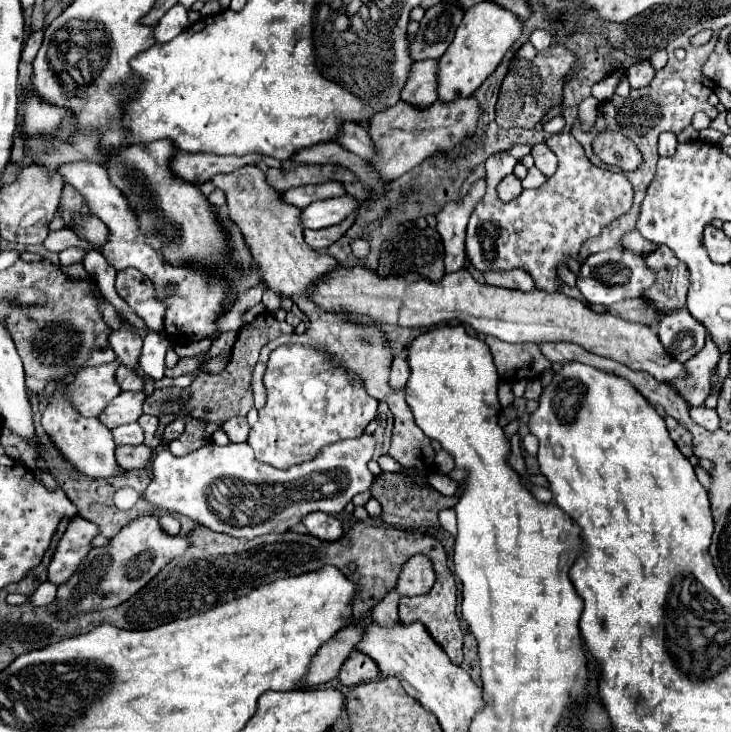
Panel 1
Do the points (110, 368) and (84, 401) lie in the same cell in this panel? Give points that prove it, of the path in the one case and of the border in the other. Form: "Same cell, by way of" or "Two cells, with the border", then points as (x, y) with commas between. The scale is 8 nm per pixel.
Same cell, by way of (96, 383)

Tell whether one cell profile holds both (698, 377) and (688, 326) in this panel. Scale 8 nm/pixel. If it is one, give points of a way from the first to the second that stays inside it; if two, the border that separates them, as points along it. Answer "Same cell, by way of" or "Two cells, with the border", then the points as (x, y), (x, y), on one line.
Two cells, with the border (684, 364), (703, 350), (706, 338), (708, 338)

